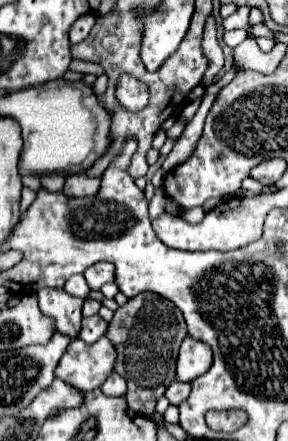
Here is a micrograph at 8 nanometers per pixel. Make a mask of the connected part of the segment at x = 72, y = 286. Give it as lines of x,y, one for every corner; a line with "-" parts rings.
82,274
72,276
72,278
66,282
64,290
66,290
68,294
72,294
72,296
80,296
80,298
86,298
86,296
88,296
88,292
90,292
88,282
86,282
86,278
84,278

